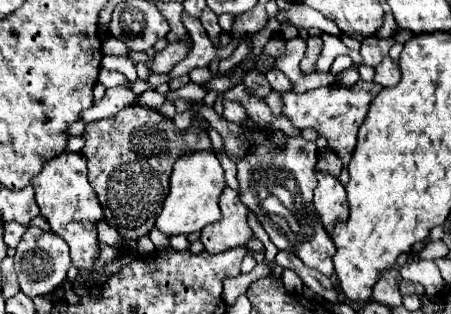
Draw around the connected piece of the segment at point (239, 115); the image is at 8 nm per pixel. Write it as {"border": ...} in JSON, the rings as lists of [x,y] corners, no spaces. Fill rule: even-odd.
{"border":[[[224,100],[224,114],[222,114],[226,120],[230,122],[236,122],[236,124],[242,124],[248,116],[246,116],[246,110],[242,108],[242,104],[238,102],[230,102],[230,100]]]}

